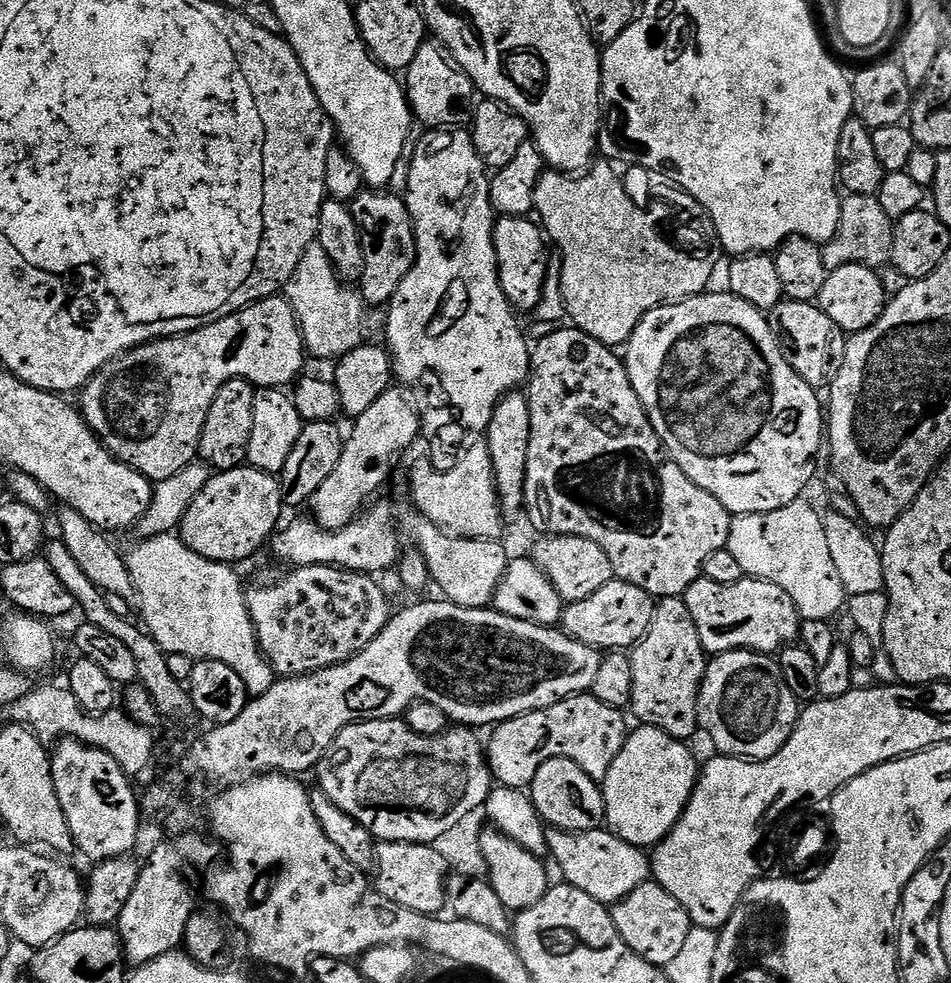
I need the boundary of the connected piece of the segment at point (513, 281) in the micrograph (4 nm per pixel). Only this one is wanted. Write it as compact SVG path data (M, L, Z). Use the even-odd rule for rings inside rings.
M501 215L495 221L492 237L500 264L500 289L517 313L531 313L544 293L544 279L550 275L548 252L544 249L546 236L541 225L532 218Z

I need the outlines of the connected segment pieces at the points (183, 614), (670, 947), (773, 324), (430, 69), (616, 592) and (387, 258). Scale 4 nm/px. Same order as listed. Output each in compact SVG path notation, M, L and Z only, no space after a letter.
M179 535L149 536L139 541L141 544L127 553L126 561L130 578L136 587L140 599L139 619L149 636L156 639L156 645L169 654L182 654L192 661L213 660L226 662L242 682L246 682L249 697L261 696L277 682L276 671L268 665L268 659L262 654L260 643L250 618L245 585L240 585L240 576L231 564L219 564L202 558L186 546Z
M655 882L638 886L638 890L626 894L626 898L611 905L610 911L612 925L618 930L622 942L626 942L626 946L635 956L641 956L646 962L657 966L674 962L675 956L682 951L686 942L686 934L690 934L694 926L682 902L678 902L674 894Z
M785 298L770 309L767 317L770 334L774 334L774 342L778 342L778 350L782 350L782 358L786 358L794 374L798 374L798 378L805 380L814 389L827 389L838 370L842 370L848 345L845 332L831 318L826 318L826 314L822 314L815 303L807 304Z
M425 42L414 54L414 62L406 70L406 91L413 117L429 129L454 128L471 121L476 111L478 93L472 80L461 68L457 68L443 47L436 42Z
M614 578L602 590L594 590L590 598L568 604L562 617L562 630L570 638L597 650L631 650L650 630L655 613L656 600L650 593Z
M365 190L356 195L350 207L360 228L364 251L364 269L358 281L360 298L368 306L387 305L416 260L416 231L410 218L408 201L403 195L395 196L392 190Z

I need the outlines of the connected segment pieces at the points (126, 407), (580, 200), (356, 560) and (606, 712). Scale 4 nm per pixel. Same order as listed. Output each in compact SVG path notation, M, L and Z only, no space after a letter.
M283 295L267 296L218 322L205 324L181 336L166 336L162 340L140 344L116 357L104 368L99 368L84 385L78 396L78 411L116 459L147 480L159 482L174 478L178 470L197 459L206 414L210 414L210 406L214 406L214 398L218 398L218 390L222 390L226 382L241 379L249 380L257 389L283 389L305 371L304 360L304 338L300 335L292 308Z
M608 162L605 164L593 163L583 174L576 175L555 170L545 171L534 190L534 212L546 233L547 239L551 243L553 240L557 250L560 251L558 275L560 289L564 295L566 310L568 311L567 319L590 338L607 344L613 350L619 349L619 344L620 347L627 345L629 338L632 337L638 326L638 322L642 322L642 318L650 310L660 307L661 304L675 304L677 300L689 300L691 296L703 296L705 292L709 291L711 284L708 283L711 282L712 275L718 271L718 265L712 260L688 260L688 256L680 256L680 252L675 252L670 246L669 237L650 222L645 222L644 216L640 216L640 212L636 212L636 208L632 208L632 204L628 204L628 200L624 200L624 192L620 192L620 184L616 184L616 176L612 176L612 164Z
M374 504L337 532L327 532L312 518L296 520L284 533L281 531L273 535L270 549L274 555L281 556L288 566L330 564L333 568L346 568L350 572L365 574L380 574L376 572L395 569L402 551L396 512L388 504Z
M581 694L567 696L549 708L503 720L491 729L492 737L486 740L493 781L505 788L527 789L540 767L554 758L566 758L586 770L590 779L604 781L630 731L624 715L619 708L606 706L606 702L598 702L590 694Z

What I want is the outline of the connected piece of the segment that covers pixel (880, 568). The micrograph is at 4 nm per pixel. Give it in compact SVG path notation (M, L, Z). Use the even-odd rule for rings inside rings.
M813 474L806 485L800 499L813 507L814 514L821 520L822 530L826 533L826 542L837 567L838 578L842 581L843 590L847 597L880 592L884 589L884 562L879 545L867 536L869 533L855 520L845 518L836 512L832 506L831 489L820 474Z

